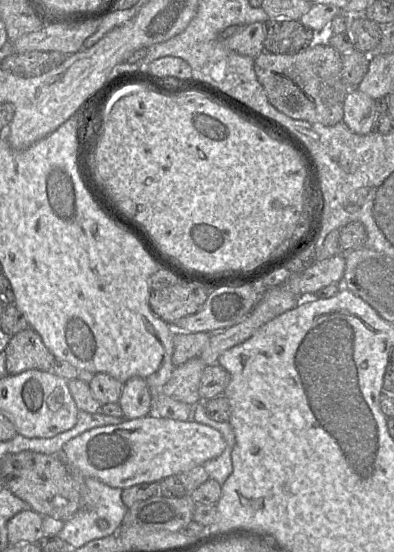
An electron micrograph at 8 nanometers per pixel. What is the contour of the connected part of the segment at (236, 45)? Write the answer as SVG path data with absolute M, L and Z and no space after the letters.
M255 22L245 26L242 31L230 37L223 37L223 30L221 41L238 54L256 58L264 51L266 32L267 23Z

